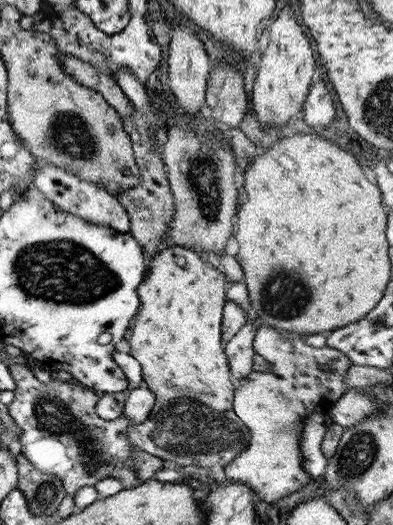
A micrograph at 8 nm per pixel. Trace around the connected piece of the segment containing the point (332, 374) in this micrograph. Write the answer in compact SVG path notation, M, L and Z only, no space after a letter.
M258 327L253 337L252 347L255 353L263 357L272 368L268 372L251 371L236 382L233 390L232 411L237 419L248 430L249 441L236 455L232 462L224 468L228 481L236 481L242 485L248 485L248 489L256 497L261 507L265 503L274 503L277 499L287 496L294 491L299 491L312 477L301 466L300 456L300 431L302 431L302 419L312 414L326 414L336 403L336 400L346 391L345 373L353 364L345 355L337 349L327 345L322 347L310 347L300 337L284 336L282 332L270 327Z

